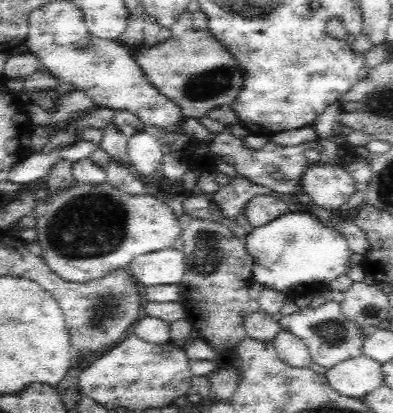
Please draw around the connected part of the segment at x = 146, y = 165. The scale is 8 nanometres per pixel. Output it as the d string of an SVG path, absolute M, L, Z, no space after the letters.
M147 132L135 133L128 138L126 147L129 162L135 173L151 174L160 168L162 143L155 136Z

